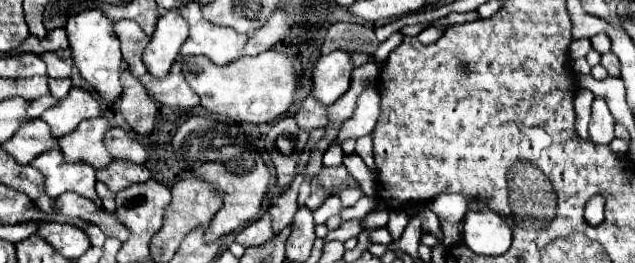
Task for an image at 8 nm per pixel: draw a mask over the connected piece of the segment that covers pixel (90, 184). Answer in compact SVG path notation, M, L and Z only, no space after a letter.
M51 149L37 155L31 165L35 165L35 169L45 175L45 189L47 195L51 195L53 199L59 197L63 191L75 191L101 207L95 191L95 169L89 163L67 163L59 149Z

